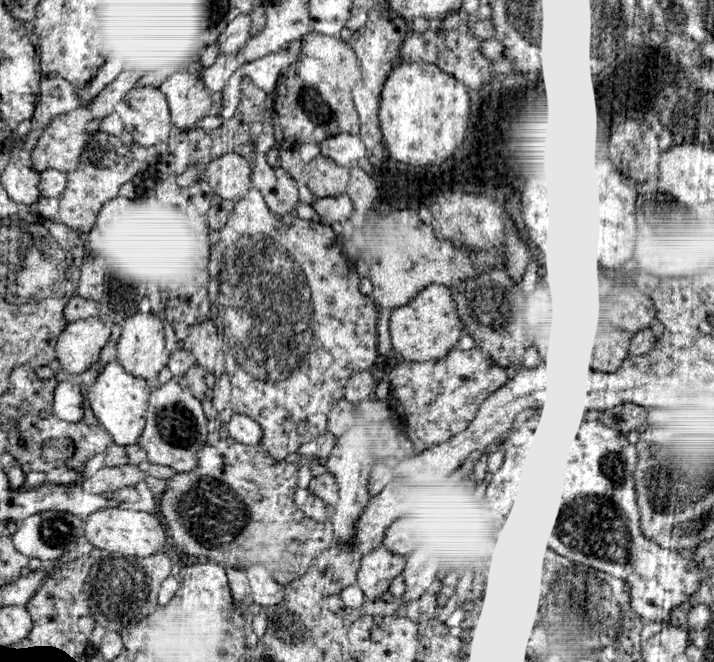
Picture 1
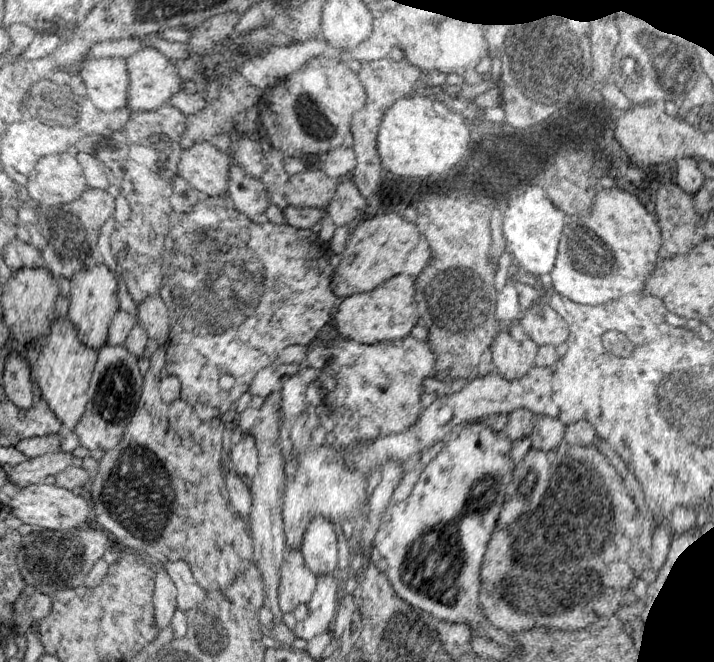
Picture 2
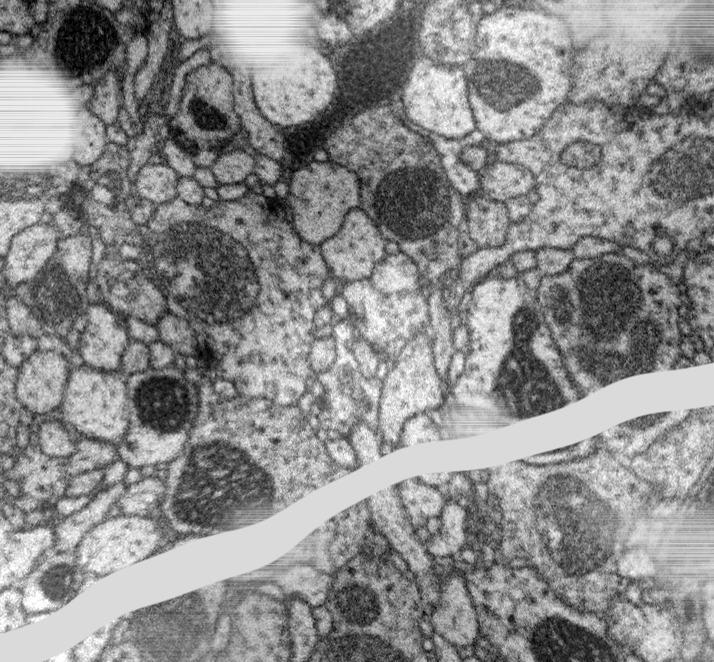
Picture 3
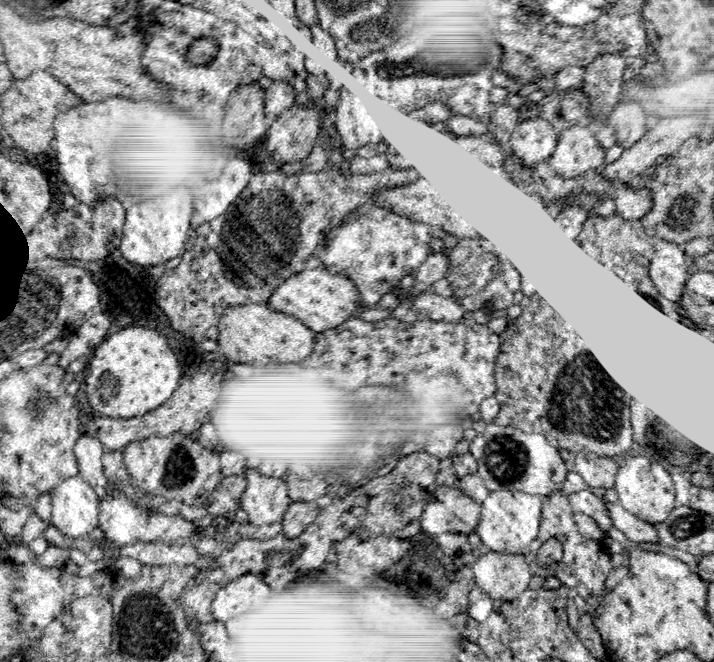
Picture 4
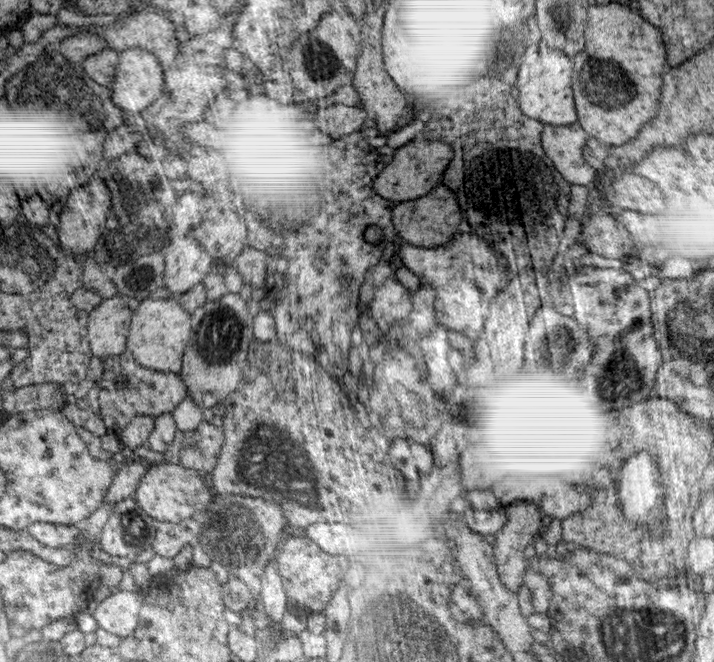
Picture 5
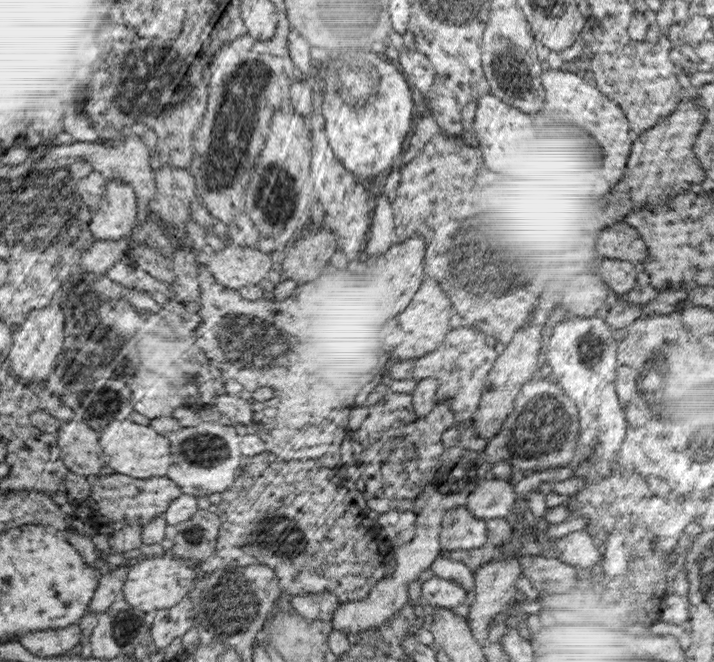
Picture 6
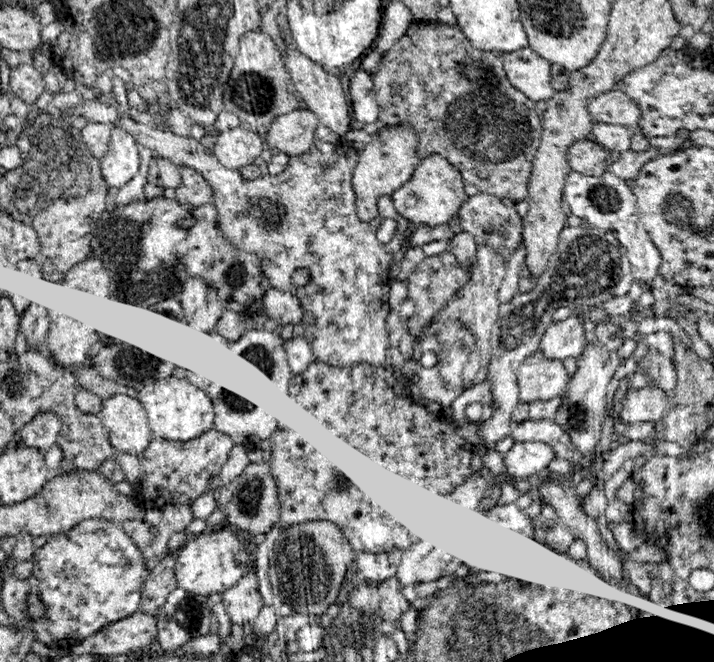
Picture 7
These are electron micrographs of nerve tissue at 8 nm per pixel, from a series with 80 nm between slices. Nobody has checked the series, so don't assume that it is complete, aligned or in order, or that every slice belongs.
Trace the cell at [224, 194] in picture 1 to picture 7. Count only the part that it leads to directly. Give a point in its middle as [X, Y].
[239, 147]

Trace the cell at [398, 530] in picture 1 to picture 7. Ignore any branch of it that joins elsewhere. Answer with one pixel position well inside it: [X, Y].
[566, 339]

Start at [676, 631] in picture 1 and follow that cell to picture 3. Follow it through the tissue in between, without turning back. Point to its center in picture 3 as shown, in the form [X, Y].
[636, 567]

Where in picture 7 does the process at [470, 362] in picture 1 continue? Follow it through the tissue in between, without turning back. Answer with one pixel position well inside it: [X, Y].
[491, 222]

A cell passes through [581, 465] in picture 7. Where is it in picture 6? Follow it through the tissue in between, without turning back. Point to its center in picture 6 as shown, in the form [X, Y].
[451, 570]

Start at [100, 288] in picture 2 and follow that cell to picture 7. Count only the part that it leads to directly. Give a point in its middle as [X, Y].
[203, 306]

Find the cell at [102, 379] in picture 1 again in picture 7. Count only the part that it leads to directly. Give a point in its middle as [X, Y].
[179, 411]

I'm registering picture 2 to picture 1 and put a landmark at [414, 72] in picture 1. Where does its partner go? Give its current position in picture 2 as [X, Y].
[422, 109]

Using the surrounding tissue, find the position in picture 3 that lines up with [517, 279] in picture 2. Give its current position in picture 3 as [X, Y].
[452, 154]

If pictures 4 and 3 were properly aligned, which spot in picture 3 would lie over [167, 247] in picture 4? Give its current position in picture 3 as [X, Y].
[419, 110]

